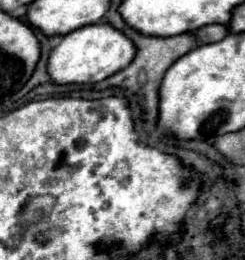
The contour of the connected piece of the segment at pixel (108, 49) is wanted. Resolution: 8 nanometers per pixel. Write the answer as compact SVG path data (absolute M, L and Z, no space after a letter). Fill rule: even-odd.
M96 23L64 35L62 41L50 51L46 71L56 85L92 85L128 67L132 57L134 47L120 31L112 29L108 23Z

